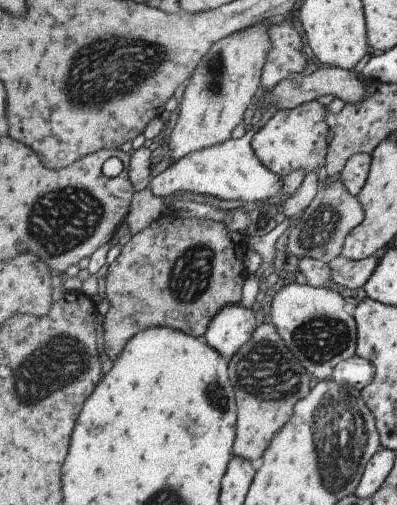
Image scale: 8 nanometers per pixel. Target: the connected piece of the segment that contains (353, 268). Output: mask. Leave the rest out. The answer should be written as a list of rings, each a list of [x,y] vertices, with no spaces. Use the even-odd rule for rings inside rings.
[[[374,254],[363,260],[344,259],[340,255],[330,259],[326,265],[330,269],[332,284],[352,290],[363,287],[364,281],[374,271],[378,259],[379,257]]]

